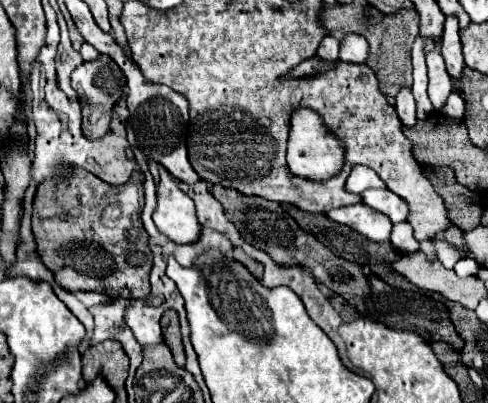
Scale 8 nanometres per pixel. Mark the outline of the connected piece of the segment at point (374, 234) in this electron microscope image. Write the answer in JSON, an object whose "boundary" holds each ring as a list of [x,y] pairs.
{"boundary":[[[365,204],[329,210],[327,216],[339,224],[345,224],[345,226],[357,230],[361,236],[365,236],[371,242],[389,242],[393,222],[385,214],[373,210]]]}

